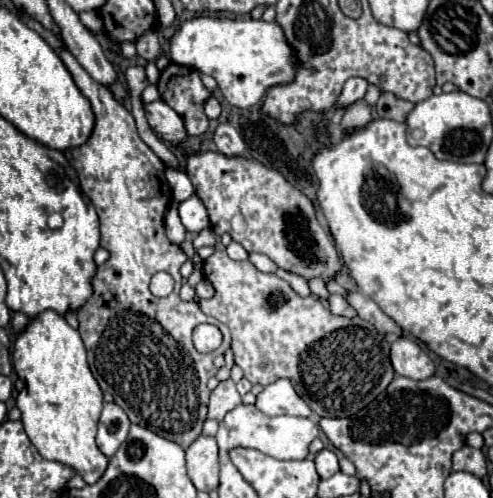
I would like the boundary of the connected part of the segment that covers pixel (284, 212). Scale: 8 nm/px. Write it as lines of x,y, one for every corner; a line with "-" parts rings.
208,151
190,155
186,173
196,195
208,209
210,225
216,235
230,233
248,253
264,253
278,267
304,279
322,277
328,281
340,271
338,251
322,227
314,203
274,169
250,157
224,157
222,153

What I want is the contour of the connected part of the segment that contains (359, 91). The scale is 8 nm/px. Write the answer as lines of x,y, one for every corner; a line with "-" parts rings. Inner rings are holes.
360,77
348,79
344,83
344,89
342,89
342,93
340,93
340,97
338,97
338,101
336,101
334,107
336,109
348,109
352,103
356,103
358,99
364,97
366,89
368,89
368,83
364,79
360,79

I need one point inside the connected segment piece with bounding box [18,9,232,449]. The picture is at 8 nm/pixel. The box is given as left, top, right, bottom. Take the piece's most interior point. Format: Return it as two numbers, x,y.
140,351

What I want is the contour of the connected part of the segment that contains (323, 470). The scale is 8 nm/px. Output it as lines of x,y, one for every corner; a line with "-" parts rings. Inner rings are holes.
322,449
322,451
316,455
314,463
316,463
316,471
318,471
318,475
320,475
322,479
328,479
328,477
332,477
334,473
340,471
340,467
338,467
338,457
336,457
330,449

